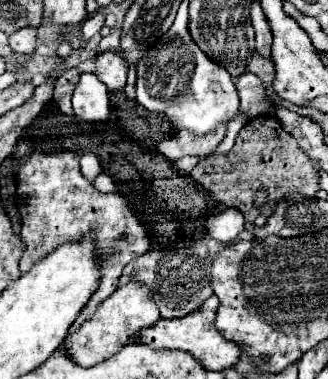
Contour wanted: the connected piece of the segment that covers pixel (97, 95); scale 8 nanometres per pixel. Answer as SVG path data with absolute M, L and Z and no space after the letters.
M80 73L72 95L74 113L84 121L106 121L110 113L108 89L94 73Z

